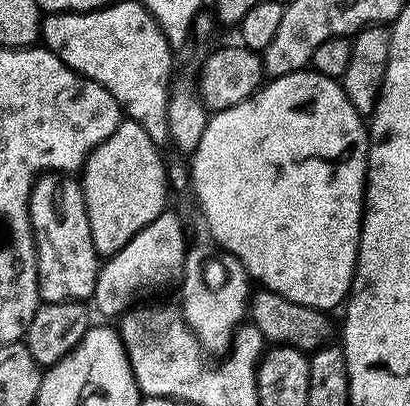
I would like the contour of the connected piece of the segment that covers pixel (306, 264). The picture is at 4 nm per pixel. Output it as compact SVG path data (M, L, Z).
M311 68L296 70L281 78L265 81L251 98L242 100L225 110L217 110L209 117L202 138L190 155L190 190L196 193L196 202L204 213L211 241L229 250L248 269L261 287L294 300L294 304L309 306L315 310L332 312L336 305L349 297L352 277L356 275L356 253L360 247L360 224L364 216L364 187L368 177L368 126L365 119L350 104L343 85L335 78L317 74Z

